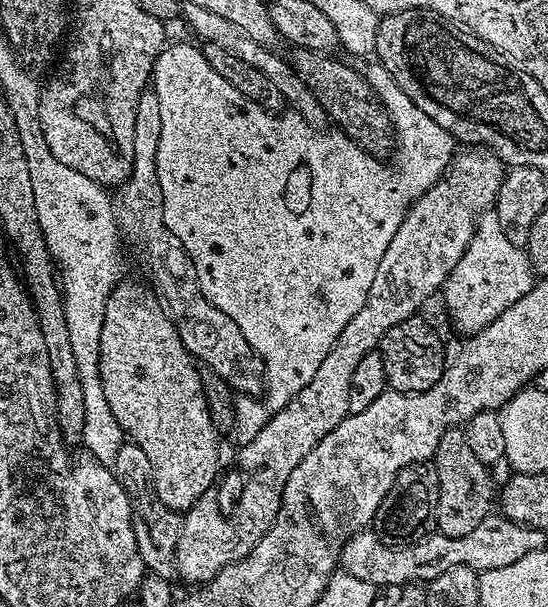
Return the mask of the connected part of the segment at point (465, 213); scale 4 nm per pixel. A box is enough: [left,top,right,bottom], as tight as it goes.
[176,149,506,585]

